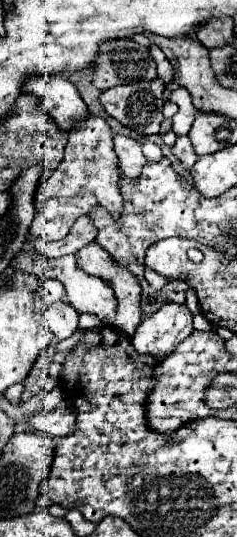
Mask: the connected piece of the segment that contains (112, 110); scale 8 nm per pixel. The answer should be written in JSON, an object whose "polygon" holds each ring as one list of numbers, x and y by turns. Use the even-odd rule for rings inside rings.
{"polygon":[[161,79,141,81,139,85,119,85,101,93,99,101,107,115,119,119,123,125,137,133,159,133,163,121,161,93,165,83]]}

